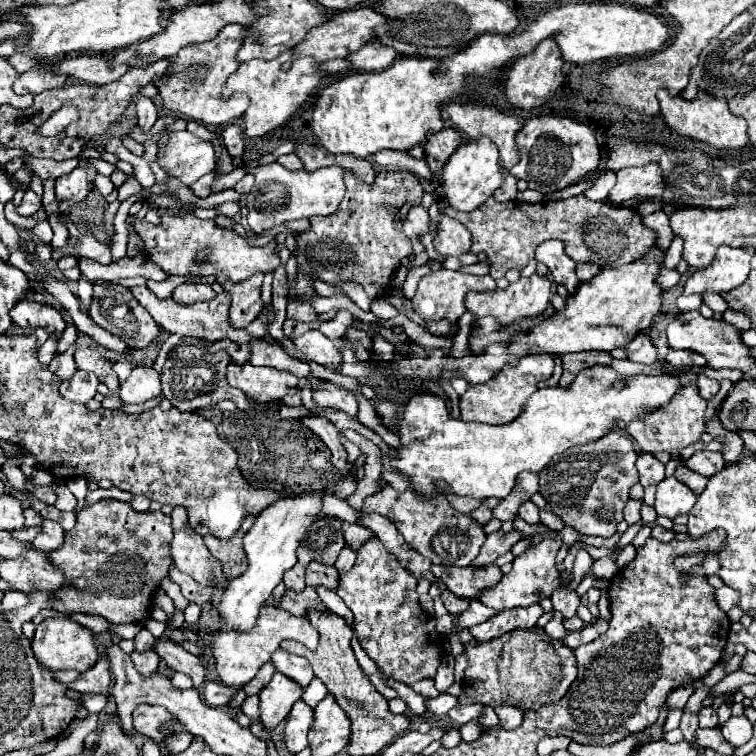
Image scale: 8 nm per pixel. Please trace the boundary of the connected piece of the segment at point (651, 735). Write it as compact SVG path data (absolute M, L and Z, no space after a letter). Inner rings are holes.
M663 705L663 707L661 707L659 717L657 717L657 721L655 721L653 725L649 725L647 729L643 729L643 731L639 731L639 733L637 733L639 747L641 747L641 745L647 745L647 743L651 743L651 741L661 741L661 739L665 737L665 731L663 731L665 719L667 719L667 705Z

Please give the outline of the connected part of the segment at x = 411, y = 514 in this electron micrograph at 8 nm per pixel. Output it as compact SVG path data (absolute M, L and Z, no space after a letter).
M385 485L381 491L365 499L361 511L387 517L391 523L395 523L397 531L411 549L439 565L467 567L479 555L479 549L485 543L481 525L471 515L455 511L445 497L441 497L441 501L421 501L421 497L413 497L413 493L397 493Z

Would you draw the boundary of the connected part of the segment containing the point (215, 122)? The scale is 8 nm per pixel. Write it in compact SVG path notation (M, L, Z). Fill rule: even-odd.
M225 25L221 33L217 33L215 39L207 43L195 43L181 49L181 53L169 57L169 67L165 75L155 77L153 85L159 89L161 105L175 113L183 115L193 121L201 121L207 127L219 127L233 123L241 113L245 113L245 97L231 97L229 101L221 101L221 89L231 73L237 71L239 63L235 61L235 55L243 43L245 27L241 25Z

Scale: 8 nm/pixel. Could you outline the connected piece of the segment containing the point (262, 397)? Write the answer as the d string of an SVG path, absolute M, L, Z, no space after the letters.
M227 365L227 381L231 387L247 393L249 399L263 401L279 401L287 395L291 387L299 383L299 379L287 371L277 371L273 367L253 367L245 365Z

